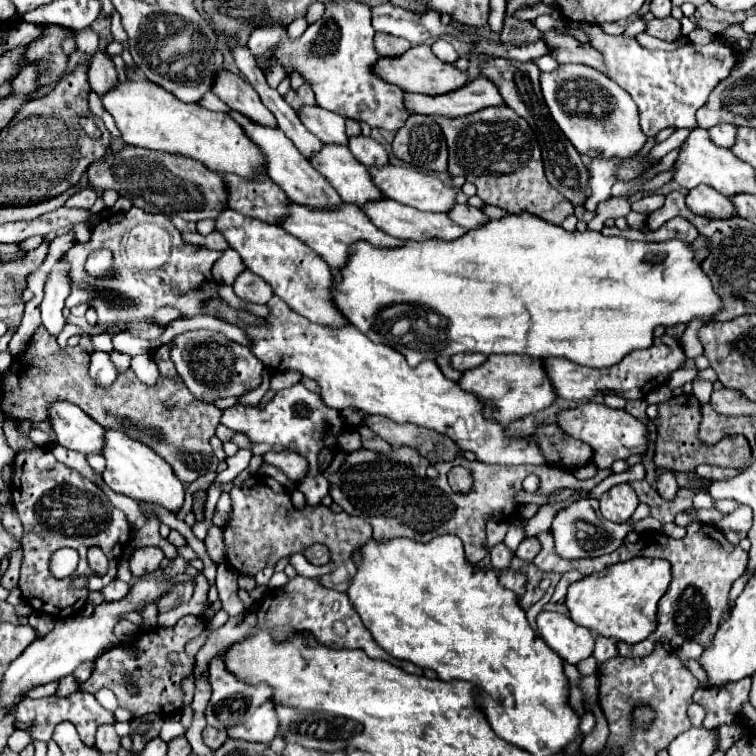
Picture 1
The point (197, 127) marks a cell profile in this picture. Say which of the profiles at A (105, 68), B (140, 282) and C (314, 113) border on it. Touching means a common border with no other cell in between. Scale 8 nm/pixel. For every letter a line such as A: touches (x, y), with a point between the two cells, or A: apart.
A: touches (111, 89)
B: apart
C: apart

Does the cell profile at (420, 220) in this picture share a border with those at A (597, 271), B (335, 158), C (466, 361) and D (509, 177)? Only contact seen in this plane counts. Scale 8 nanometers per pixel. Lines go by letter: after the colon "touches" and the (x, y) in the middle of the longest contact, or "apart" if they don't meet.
A: touches (437, 238)
B: touches (373, 200)
C: apart
D: apart

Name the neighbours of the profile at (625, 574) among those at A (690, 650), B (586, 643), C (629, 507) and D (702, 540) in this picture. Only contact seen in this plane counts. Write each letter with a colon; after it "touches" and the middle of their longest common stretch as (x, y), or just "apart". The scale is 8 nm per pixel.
A: apart
B: touches (581, 625)
C: apart
D: touches (637, 557)

